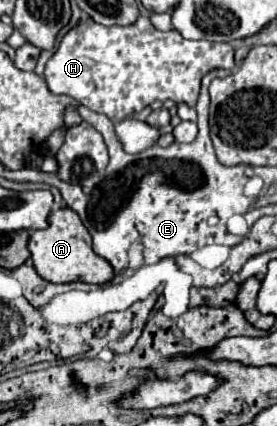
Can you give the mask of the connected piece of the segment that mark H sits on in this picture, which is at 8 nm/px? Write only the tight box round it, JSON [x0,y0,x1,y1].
[46,17,234,123]

